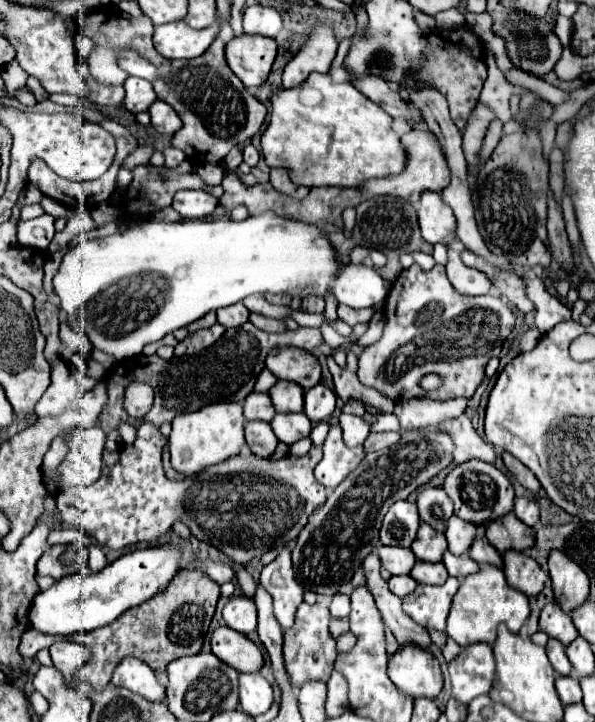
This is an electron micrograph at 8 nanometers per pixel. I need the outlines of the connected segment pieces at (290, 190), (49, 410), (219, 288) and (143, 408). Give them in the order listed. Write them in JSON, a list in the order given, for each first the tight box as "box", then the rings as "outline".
[{"box":[270,169,308,199],"outline":[[[272,169],[270,171],[270,183],[276,191],[280,191],[282,195],[288,195],[292,199],[304,199],[308,195],[308,189],[306,187],[296,187],[290,181],[288,171],[284,171],[284,169]]]},{"box":[36,361,78,415],"outline":[[[52,361],[52,383],[36,403],[36,415],[58,415],[62,413],[72,399],[78,397],[78,387],[74,379],[74,367],[68,361]]]},{"box":[54,211,386,359],"outline":[[[268,211],[268,215],[256,215],[256,217],[248,217],[240,223],[234,223],[234,221],[208,221],[208,223],[138,223],[134,227],[128,227],[126,231],[122,233],[114,233],[114,235],[108,235],[104,239],[92,239],[92,241],[84,241],[84,243],[78,243],[74,249],[70,249],[64,259],[62,259],[62,265],[54,277],[54,291],[56,295],[60,297],[60,311],[66,315],[66,323],[72,325],[74,329],[82,329],[84,327],[84,333],[90,337],[92,345],[108,355],[114,355],[116,359],[126,359],[126,357],[134,357],[134,355],[140,355],[144,345],[152,343],[152,341],[160,341],[164,335],[168,333],[174,333],[176,329],[180,327],[186,327],[190,325],[192,321],[204,317],[208,311],[214,311],[214,309],[220,309],[220,307],[228,307],[228,305],[234,305],[238,301],[242,301],[244,297],[248,295],[254,295],[254,293],[288,293],[292,297],[306,297],[306,295],[326,295],[328,291],[332,291],[338,299],[338,303],[344,303],[348,307],[354,307],[354,309],[362,309],[362,307],[374,307],[378,303],[382,303],[386,299],[386,285],[384,285],[384,279],[372,269],[372,267],[366,267],[366,265],[350,265],[346,263],[344,265],[344,271],[338,269],[338,261],[336,261],[336,253],[332,251],[330,243],[326,237],[320,237],[320,231],[314,227],[314,225],[306,225],[306,223],[298,223],[298,221],[288,221],[288,219],[282,219],[278,215],[272,215]]]},{"box":[124,381,154,419],"outline":[[[132,381],[124,391],[124,411],[134,419],[144,419],[154,401],[154,391],[144,381]]]}]

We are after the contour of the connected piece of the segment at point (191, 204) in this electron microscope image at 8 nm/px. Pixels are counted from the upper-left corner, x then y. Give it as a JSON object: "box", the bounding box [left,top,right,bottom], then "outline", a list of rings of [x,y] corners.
{"box":[172,191,218,219],"outline":[[[178,191],[174,195],[172,207],[184,219],[198,219],[210,215],[218,205],[218,199],[206,191]]]}

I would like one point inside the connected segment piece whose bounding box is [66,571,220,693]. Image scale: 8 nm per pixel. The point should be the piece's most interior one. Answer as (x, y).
(171, 624)

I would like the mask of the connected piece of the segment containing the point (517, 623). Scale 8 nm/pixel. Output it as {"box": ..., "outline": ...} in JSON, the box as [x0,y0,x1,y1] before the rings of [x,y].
{"box":[446,565,530,647],"outline":[[[482,565],[478,573],[472,573],[464,577],[458,593],[454,595],[452,609],[446,621],[446,633],[452,637],[460,647],[472,645],[472,643],[494,643],[496,639],[496,627],[500,623],[506,623],[512,633],[518,633],[518,629],[524,625],[524,621],[530,615],[528,597],[522,591],[516,591],[506,583],[504,571],[494,565]]]}

